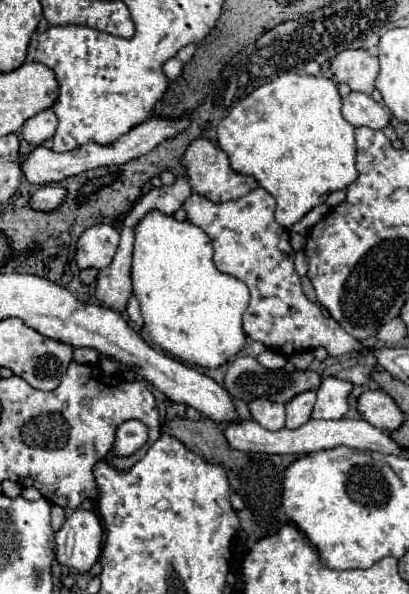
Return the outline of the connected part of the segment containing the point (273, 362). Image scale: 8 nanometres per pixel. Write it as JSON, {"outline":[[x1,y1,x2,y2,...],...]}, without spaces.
{"outline":[[267,349,265,353,261,353,261,355,257,357,257,361,259,361,263,367,267,367,267,369,283,369,285,363,287,363,287,357,281,355,281,353,277,353,277,351]]}

